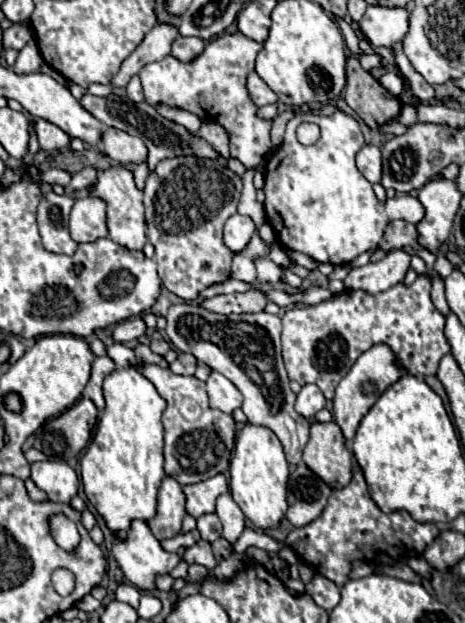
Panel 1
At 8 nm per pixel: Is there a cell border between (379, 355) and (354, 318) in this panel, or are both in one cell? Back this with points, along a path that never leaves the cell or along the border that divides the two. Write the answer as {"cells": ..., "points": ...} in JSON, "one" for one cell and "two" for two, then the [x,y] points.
{"cells":"two","points":[[336,389],[340,380],[348,374],[356,360],[364,352],[378,344],[385,344],[390,348],[398,368],[401,368],[405,373]]}

